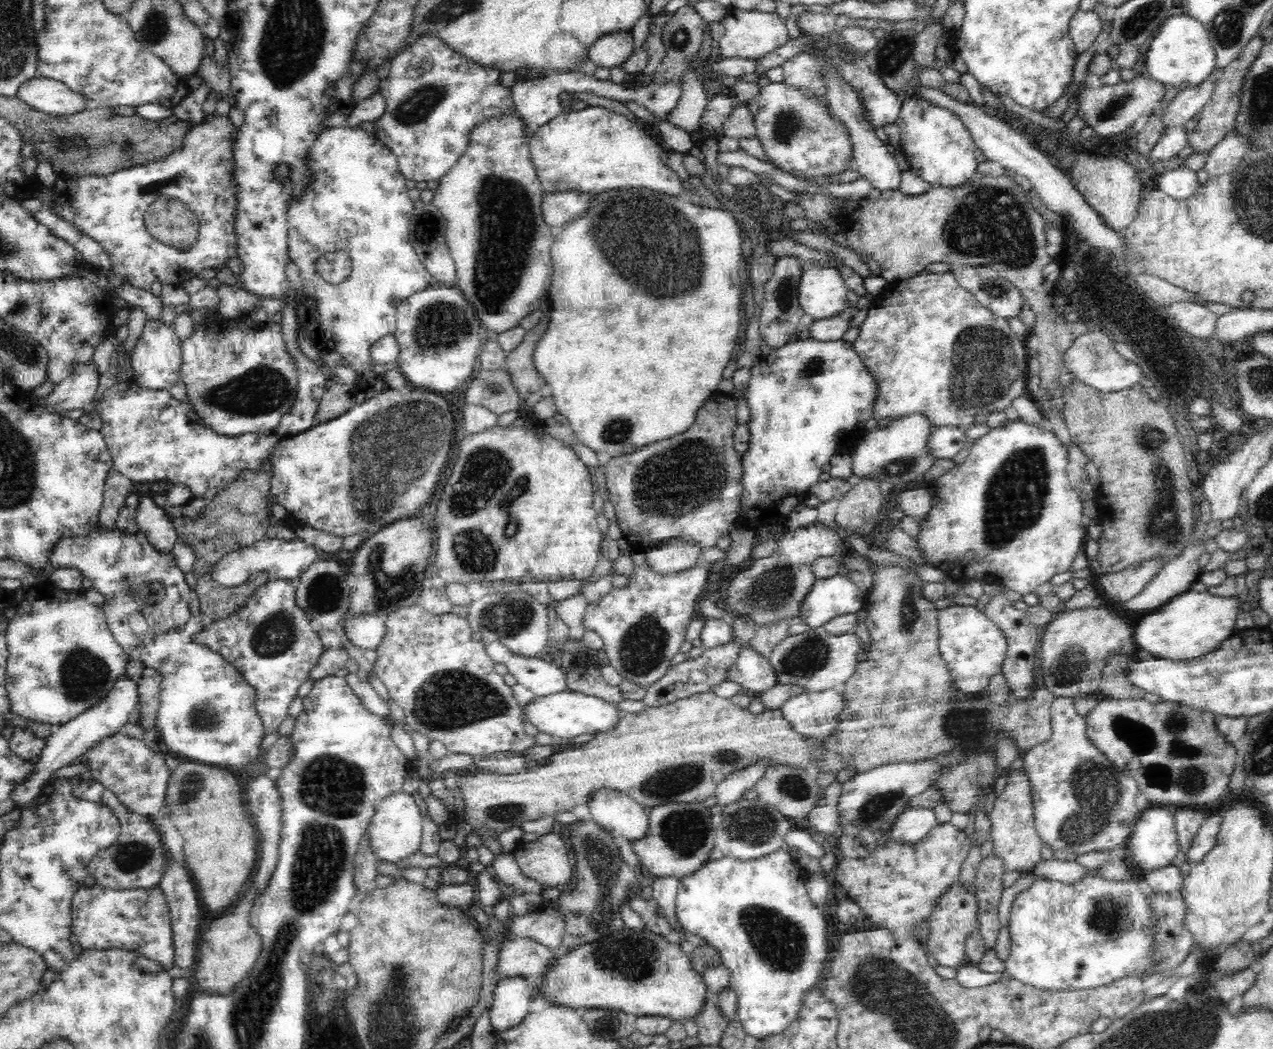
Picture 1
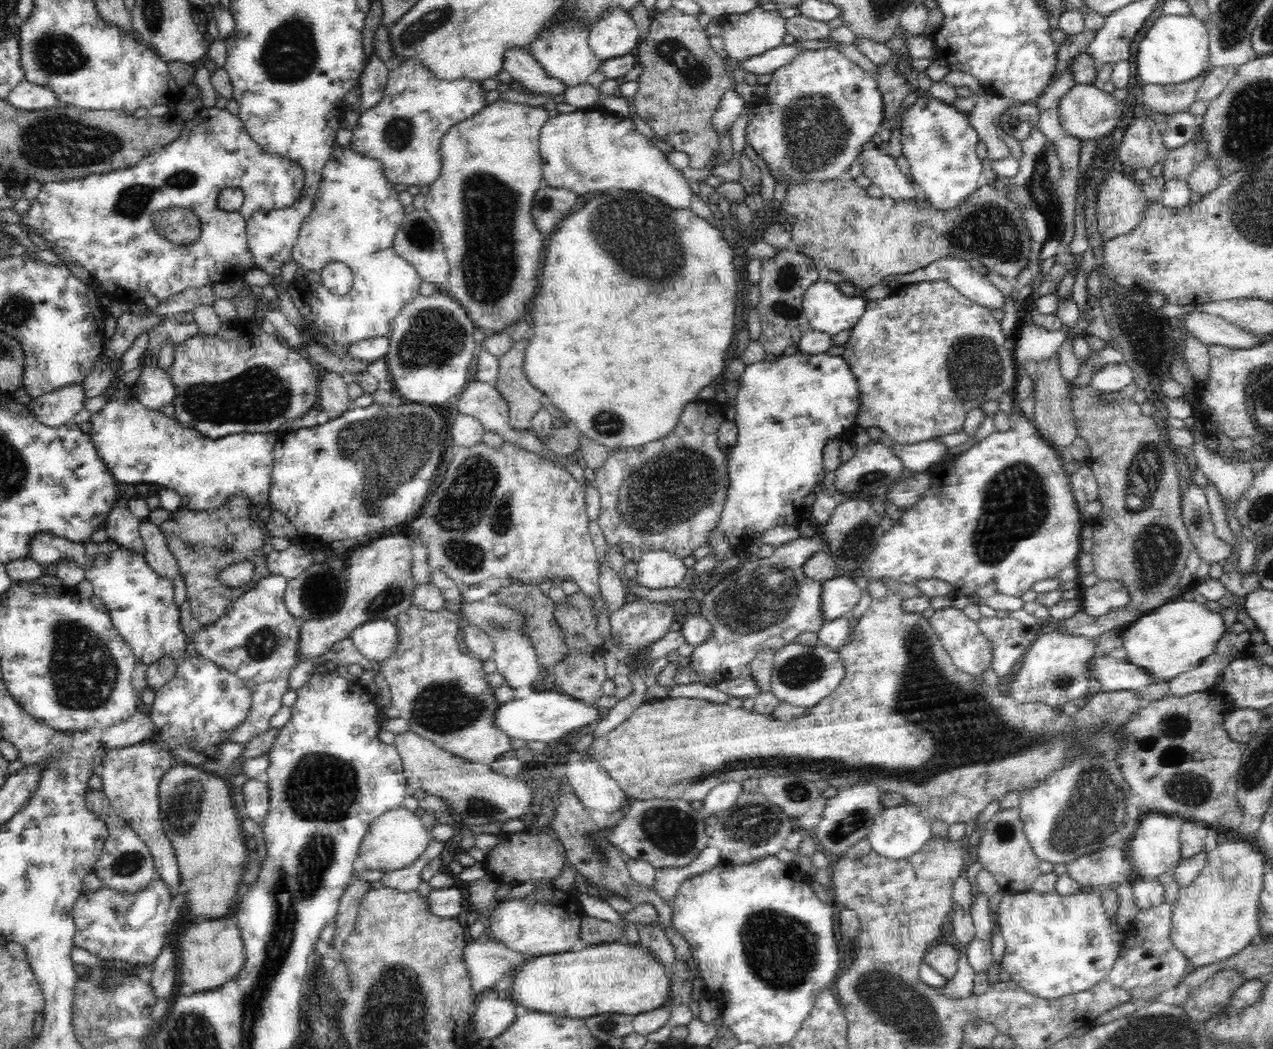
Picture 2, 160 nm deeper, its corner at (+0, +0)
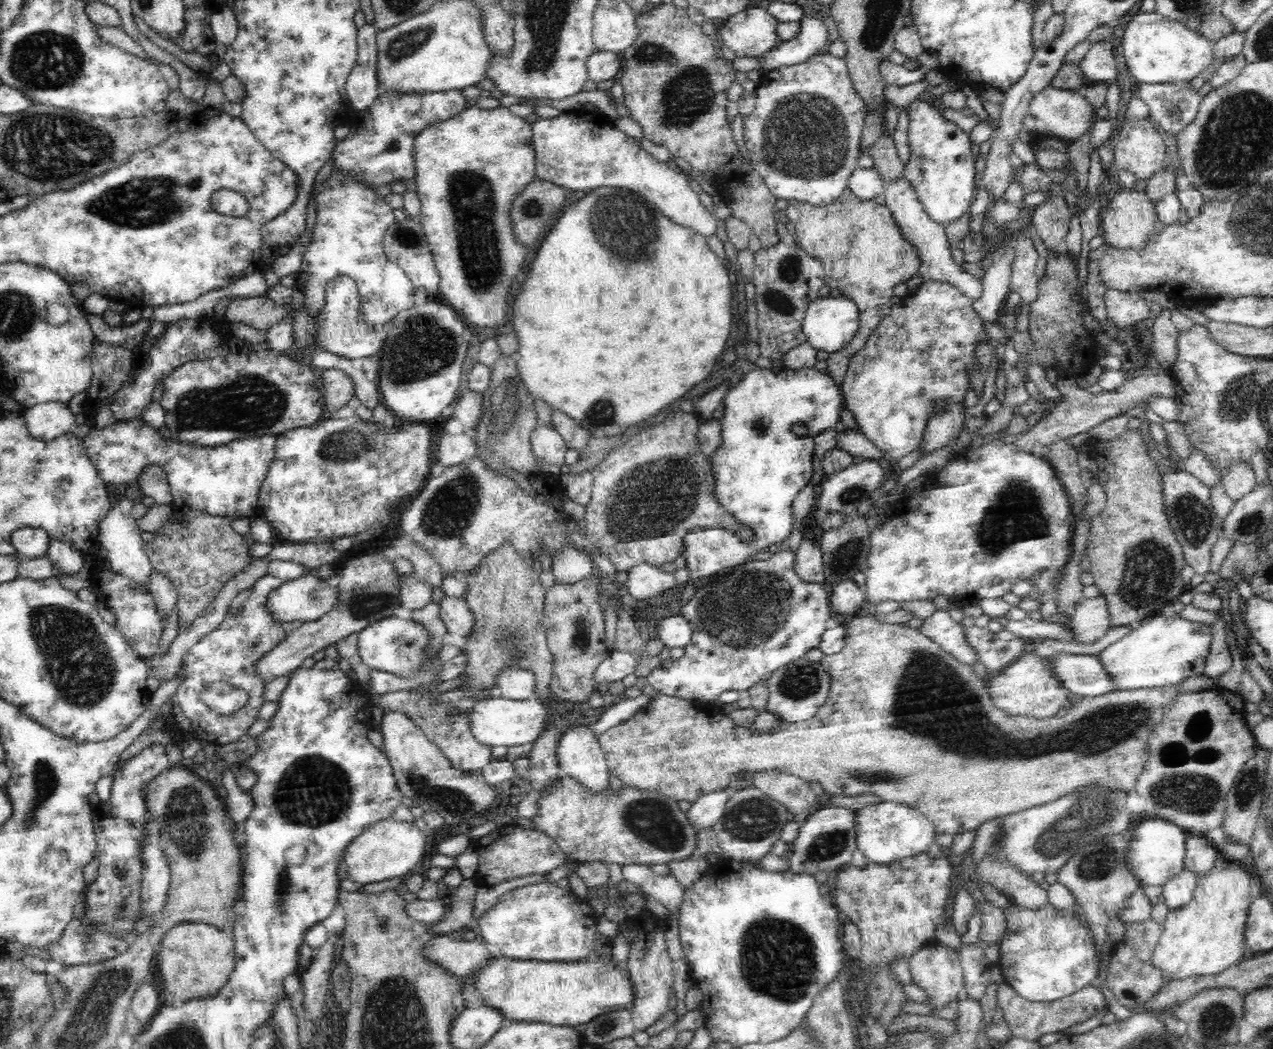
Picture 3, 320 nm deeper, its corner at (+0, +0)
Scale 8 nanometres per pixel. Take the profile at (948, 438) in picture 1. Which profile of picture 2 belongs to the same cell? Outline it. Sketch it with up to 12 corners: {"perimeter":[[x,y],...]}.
{"perimeter":[[936,439],[892,444],[911,472],[924,472],[949,453]]}

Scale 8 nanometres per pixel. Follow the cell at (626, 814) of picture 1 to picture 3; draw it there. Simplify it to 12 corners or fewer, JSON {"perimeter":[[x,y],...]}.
{"perimeter":[[590,726],[560,733],[564,774],[583,790],[609,787],[607,760]]}

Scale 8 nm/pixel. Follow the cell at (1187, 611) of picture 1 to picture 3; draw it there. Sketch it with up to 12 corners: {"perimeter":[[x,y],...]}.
{"perimeter":[[1157,613],[1101,652],[1114,692],[1203,672],[1208,622]]}

